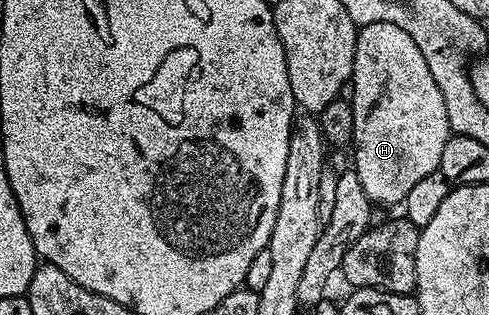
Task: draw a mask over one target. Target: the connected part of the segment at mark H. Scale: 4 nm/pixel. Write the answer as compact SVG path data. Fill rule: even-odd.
M379 22L357 29L350 101L354 112L354 136L350 150L356 153L354 169L358 180L362 182L362 192L366 192L366 196L377 207L399 207L414 184L430 176L430 172L439 170L442 148L446 148L446 140L452 129L446 116L442 92L438 92L438 84L426 65L426 56L418 52L418 44L414 44L414 40L410 40L410 36L406 36L398 24Z

